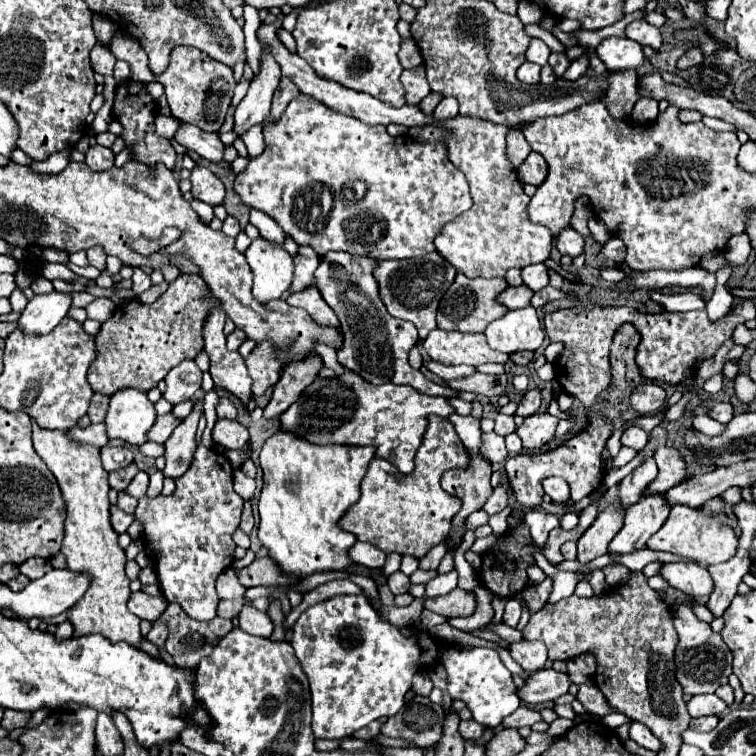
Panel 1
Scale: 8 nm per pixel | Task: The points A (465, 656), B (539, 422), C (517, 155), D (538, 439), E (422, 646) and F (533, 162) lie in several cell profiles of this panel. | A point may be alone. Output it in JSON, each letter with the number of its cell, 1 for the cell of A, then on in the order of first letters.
{"A":1,"B":2,"C":3,"D":2,"E":1,"F":4}

